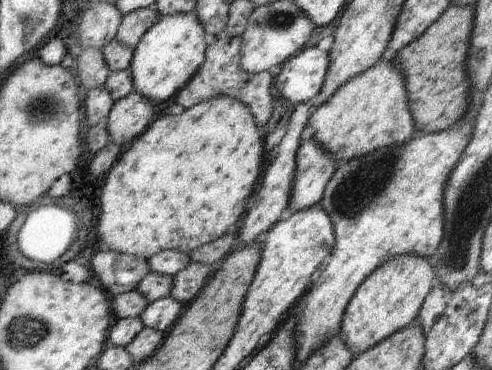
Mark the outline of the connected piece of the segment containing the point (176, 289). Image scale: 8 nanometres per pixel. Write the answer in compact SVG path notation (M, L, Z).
M190 262L182 271L173 277L169 297L187 305L206 285L211 267L200 262Z

